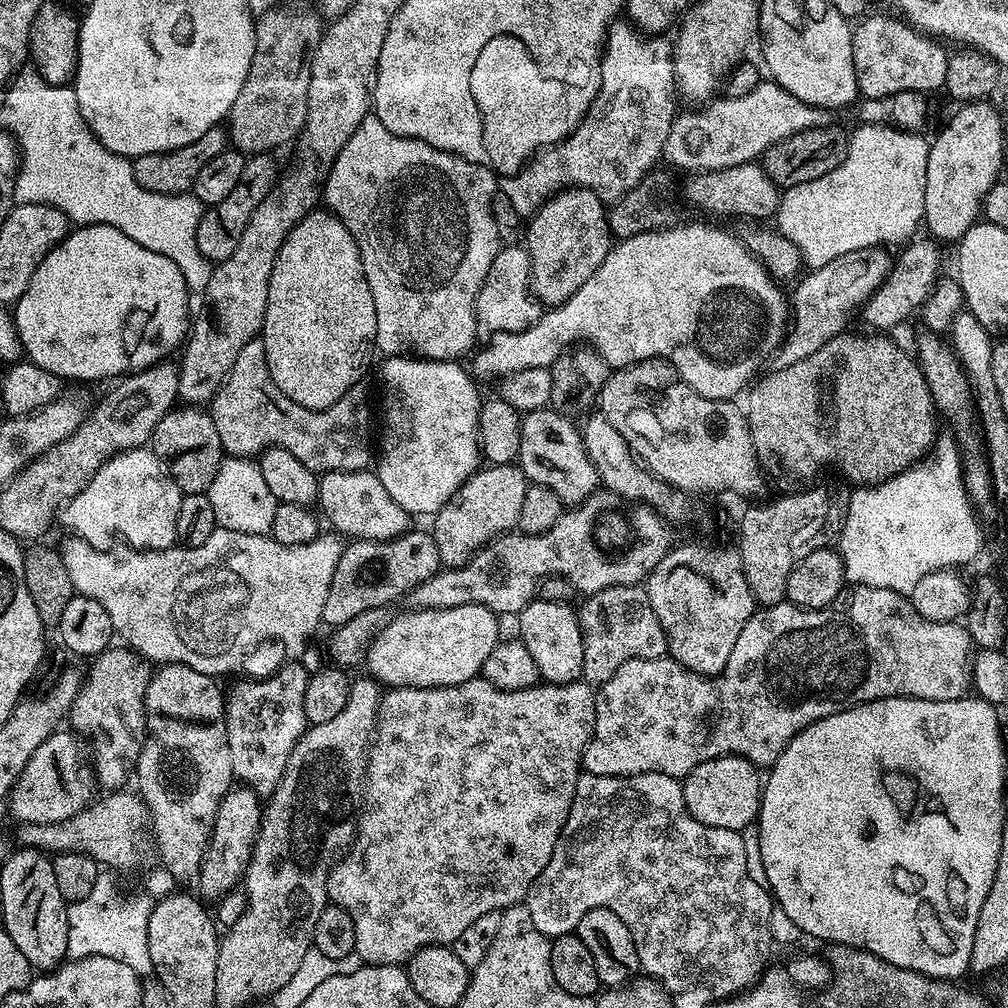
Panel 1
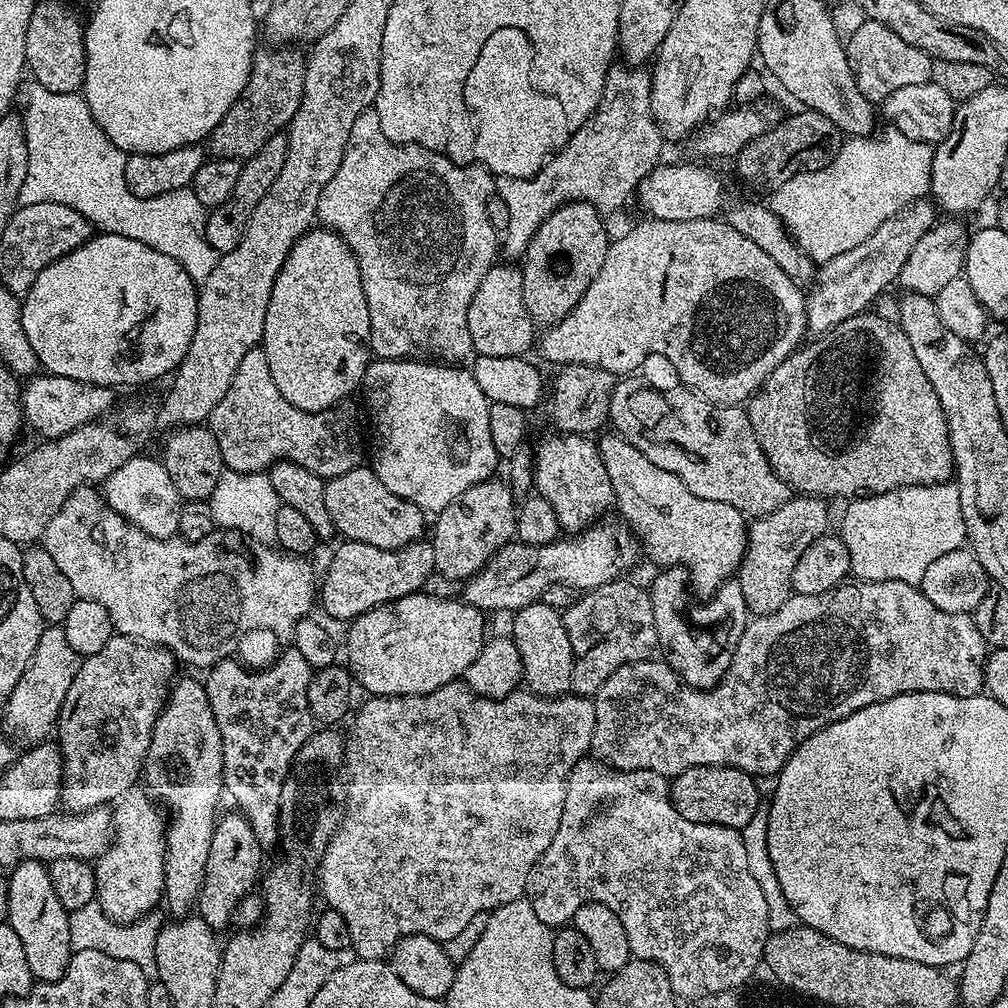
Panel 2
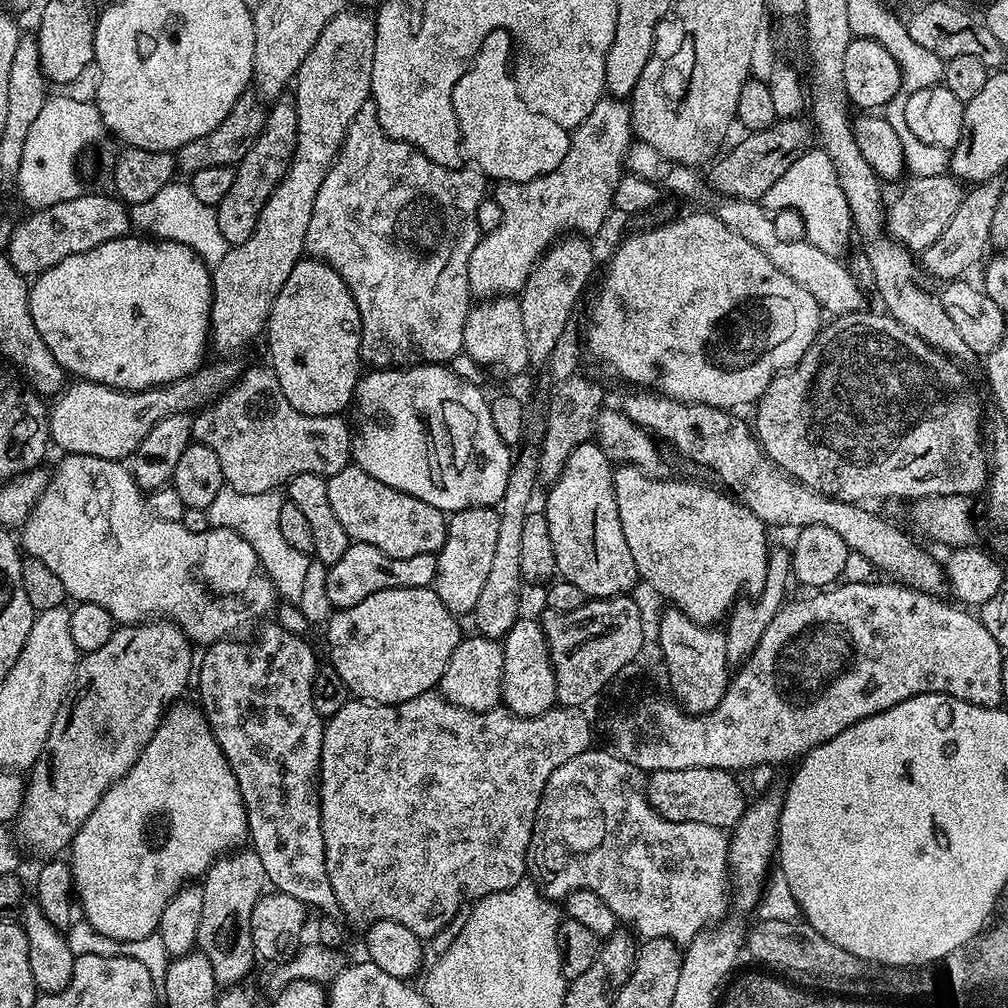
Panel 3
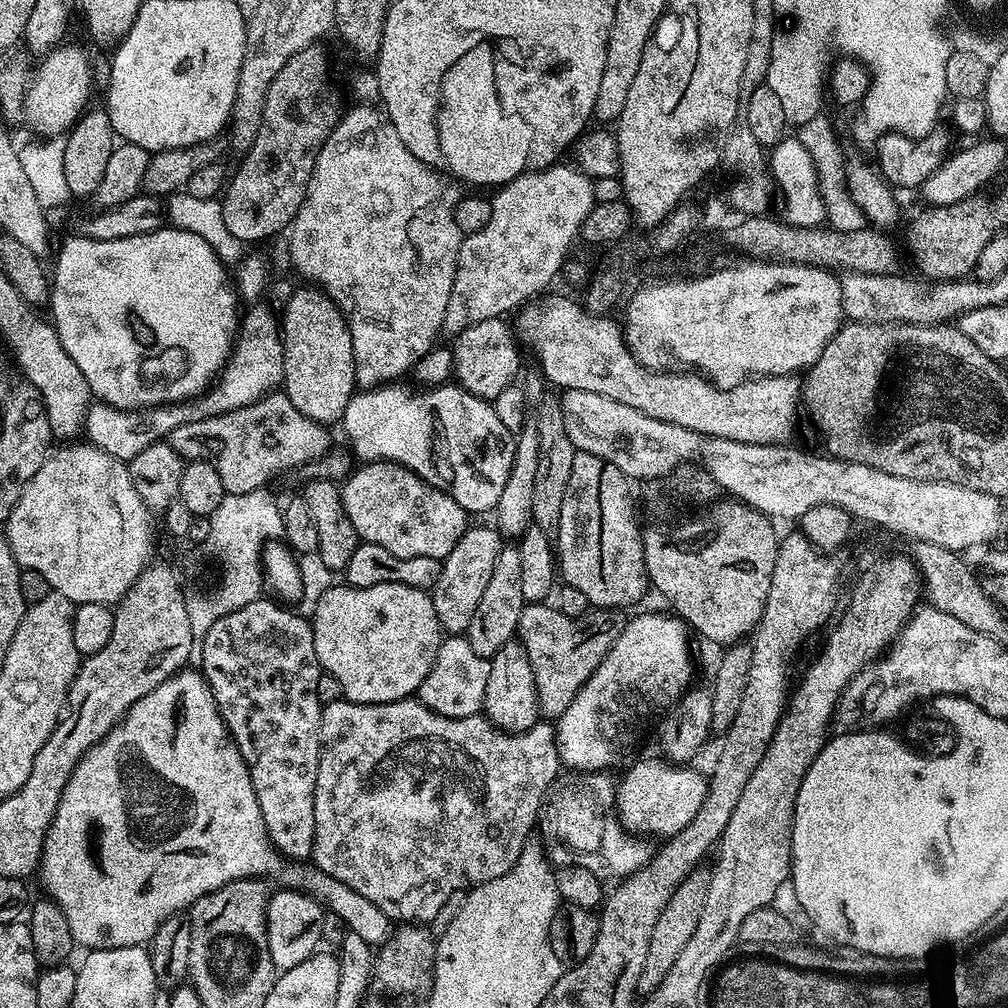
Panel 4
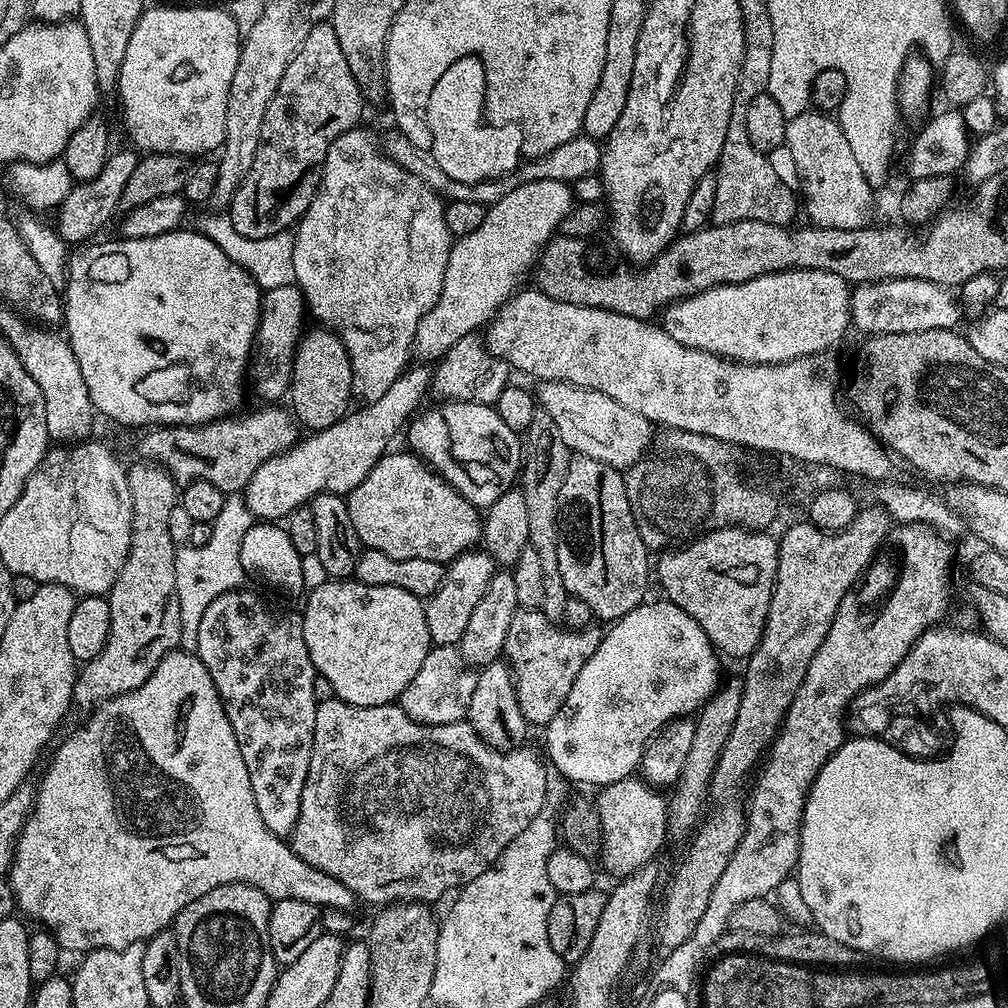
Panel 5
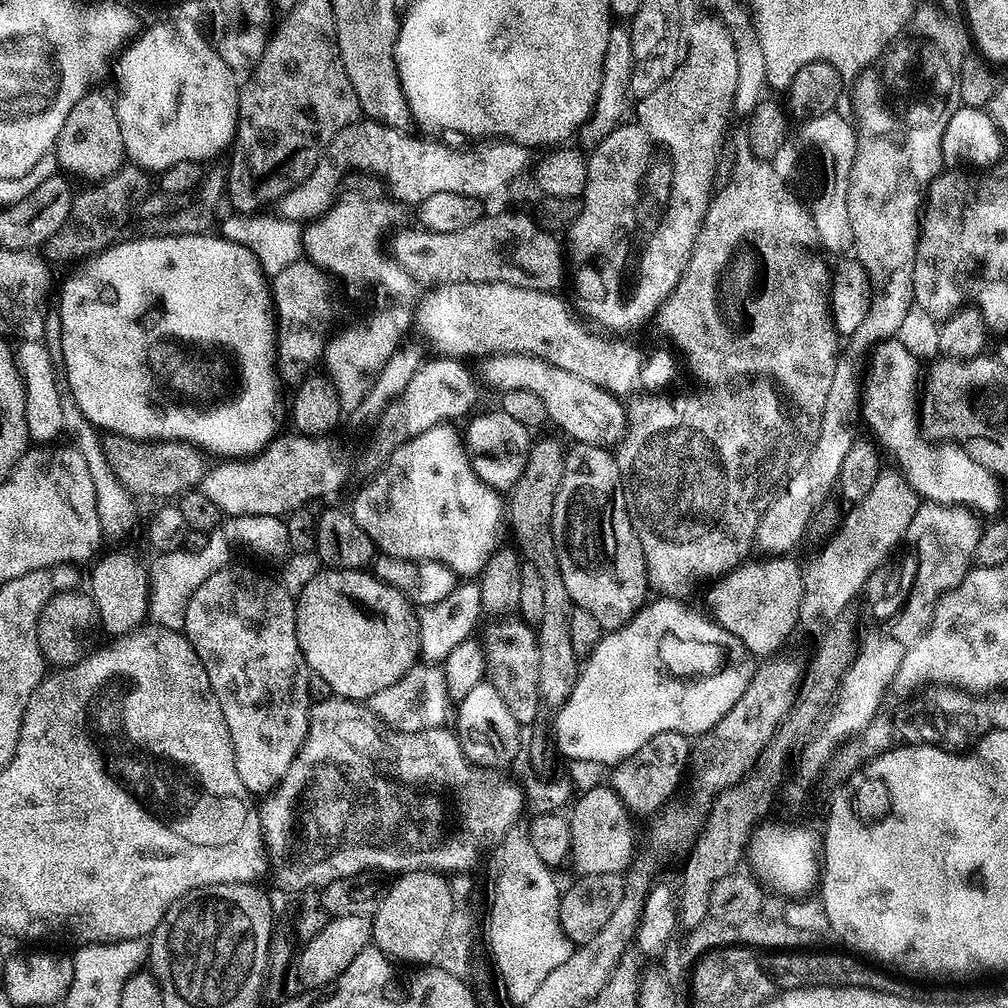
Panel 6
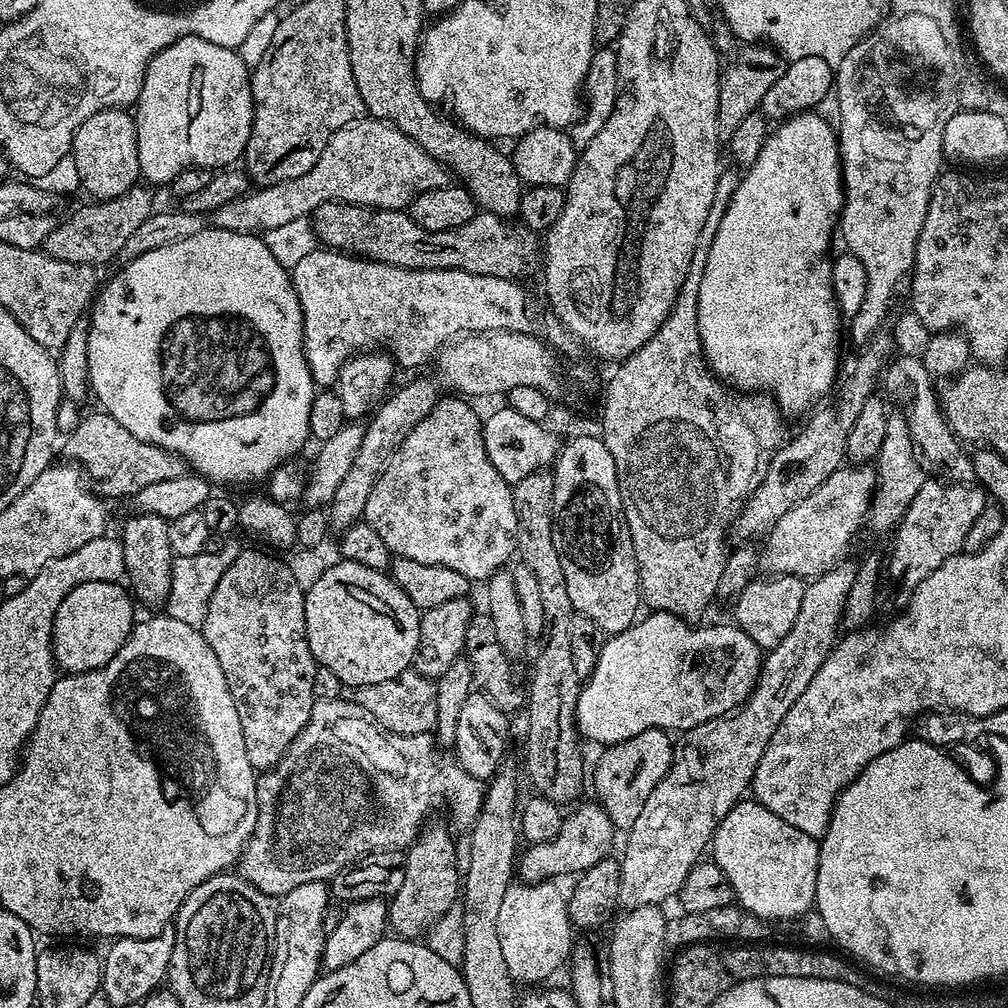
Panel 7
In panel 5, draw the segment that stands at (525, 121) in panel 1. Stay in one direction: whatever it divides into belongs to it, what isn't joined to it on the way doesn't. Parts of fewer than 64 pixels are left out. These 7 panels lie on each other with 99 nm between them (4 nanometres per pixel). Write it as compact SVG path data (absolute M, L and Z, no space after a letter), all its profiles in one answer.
M475 55L458 58L438 82L434 82L434 90L430 90L430 98L424 107L424 126L427 139L432 144L430 159L451 180L463 184L477 184L482 180L499 180L500 177L515 173L522 163L522 134L516 124L487 124L484 110L484 73L479 59Z

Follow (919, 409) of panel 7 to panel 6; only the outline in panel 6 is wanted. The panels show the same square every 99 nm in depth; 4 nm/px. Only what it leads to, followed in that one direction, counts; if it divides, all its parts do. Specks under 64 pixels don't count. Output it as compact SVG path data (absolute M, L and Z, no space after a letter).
M896 338L877 342L871 349L870 356L872 356L872 369L869 370L868 377L862 380L862 416L864 414L869 426L876 431L881 446L890 455L896 456L896 464L901 468L899 471L908 487L915 491L917 496L934 504L959 506L981 517L994 515L1004 504L1004 492L1000 489L1003 487L996 475L986 470L986 466L978 466L978 462L974 462L974 458L970 458L956 444L931 442L922 437L918 417L918 376L917 380L915 376L917 357Z

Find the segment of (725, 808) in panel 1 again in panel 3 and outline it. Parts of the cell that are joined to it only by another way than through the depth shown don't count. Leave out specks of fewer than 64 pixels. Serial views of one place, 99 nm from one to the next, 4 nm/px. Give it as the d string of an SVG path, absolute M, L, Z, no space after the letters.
M725 768L662 770L647 777L648 801L662 818L674 822L702 822L715 828L731 830L742 818L746 807L744 788Z

